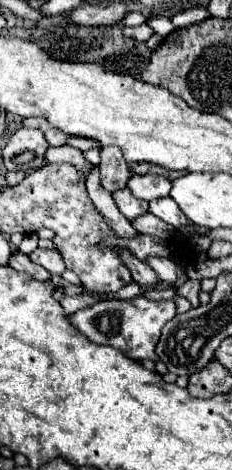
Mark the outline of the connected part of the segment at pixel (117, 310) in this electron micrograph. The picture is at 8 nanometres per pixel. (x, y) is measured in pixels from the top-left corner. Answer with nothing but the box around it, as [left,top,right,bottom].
[68,296,176,360]

